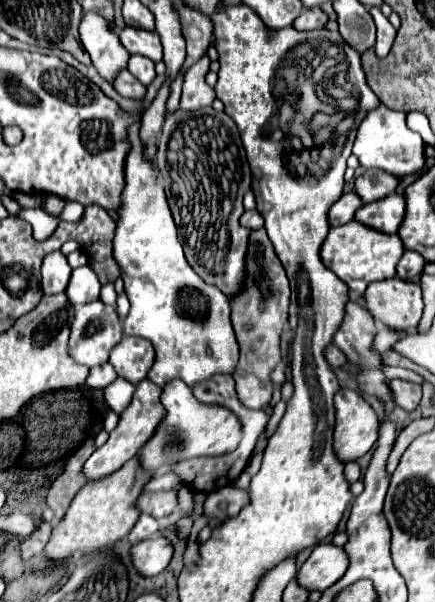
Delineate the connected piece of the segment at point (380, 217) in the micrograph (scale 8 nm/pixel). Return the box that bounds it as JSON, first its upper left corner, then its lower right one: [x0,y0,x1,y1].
[356,193,406,233]

